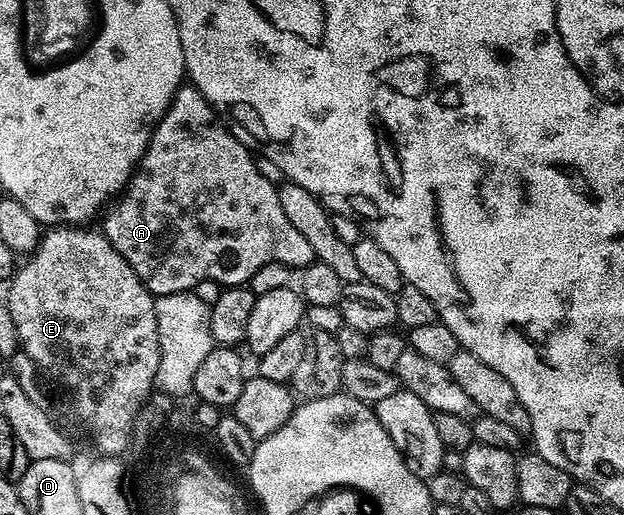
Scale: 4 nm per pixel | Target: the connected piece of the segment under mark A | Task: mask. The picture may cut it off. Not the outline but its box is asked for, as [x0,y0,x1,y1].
[99,82,315,297]

